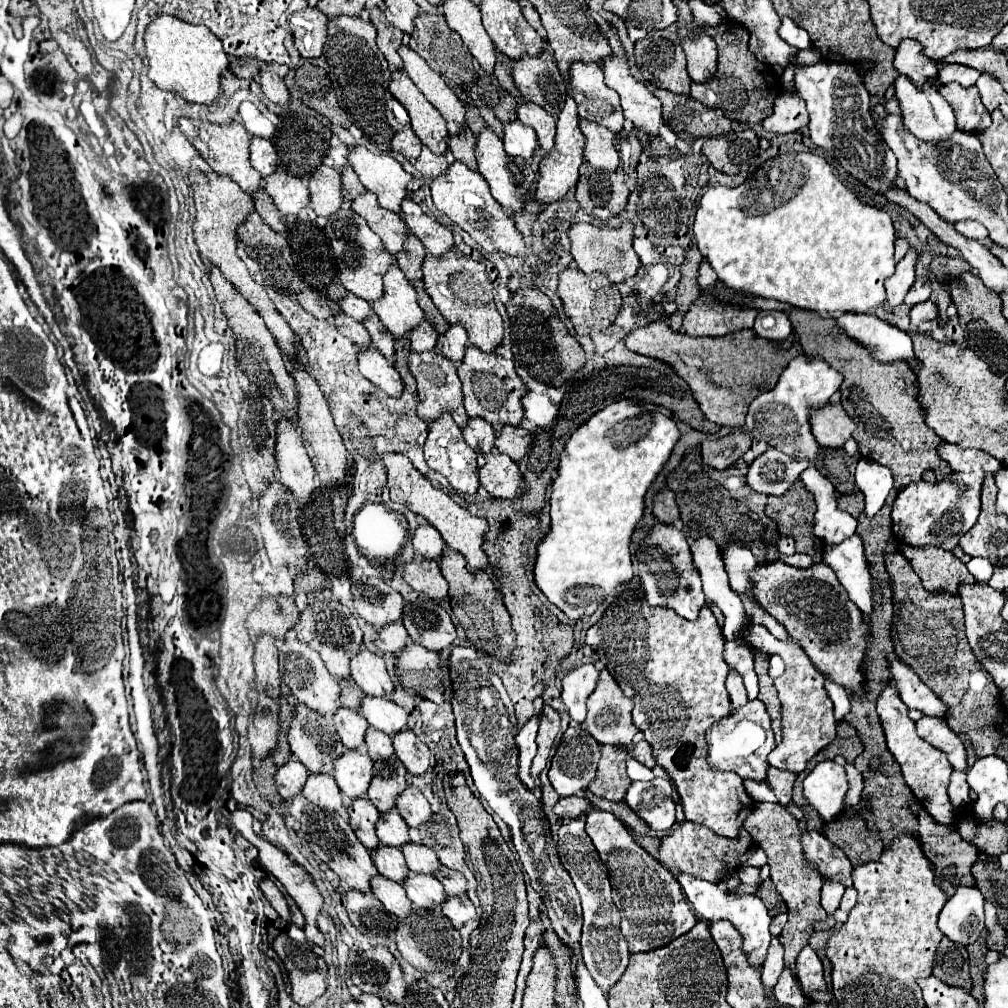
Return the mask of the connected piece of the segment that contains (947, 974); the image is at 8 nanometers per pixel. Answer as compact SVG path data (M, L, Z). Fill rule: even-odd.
M943 938L937 948L933 976L945 982L947 986L957 986L969 992L971 976L969 976L969 958L965 946L955 944L949 938Z

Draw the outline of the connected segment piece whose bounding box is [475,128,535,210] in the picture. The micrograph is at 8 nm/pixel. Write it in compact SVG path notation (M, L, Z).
M491 128L481 130L481 134L477 136L475 158L477 158L477 166L479 166L477 172L487 180L493 198L507 210L521 210L525 204L525 196L529 192L533 192L533 188L535 188L535 174L533 174L531 166L527 164L527 160L509 156L503 148L501 138Z

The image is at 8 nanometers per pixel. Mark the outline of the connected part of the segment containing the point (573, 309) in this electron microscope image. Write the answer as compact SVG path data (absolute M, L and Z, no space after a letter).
M565 268L559 274L557 296L563 302L565 316L573 322L573 328L579 336L607 330L621 310L619 288L613 282L609 282L609 278L605 274L583 274L577 268Z

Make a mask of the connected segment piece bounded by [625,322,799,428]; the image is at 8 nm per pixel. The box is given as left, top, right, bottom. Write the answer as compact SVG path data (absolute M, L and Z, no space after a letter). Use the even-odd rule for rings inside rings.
M651 322L635 328L627 334L625 346L637 354L669 364L673 372L689 384L691 394L707 420L729 428L743 428L749 402L761 392L771 390L789 360L799 354L795 348L779 350L779 342L757 338L753 330L695 338L683 332L673 332L665 322Z

